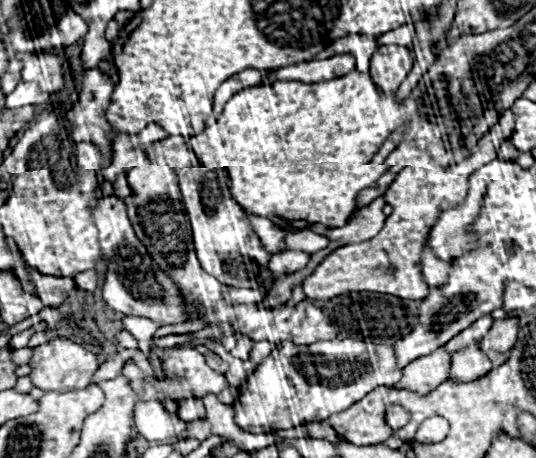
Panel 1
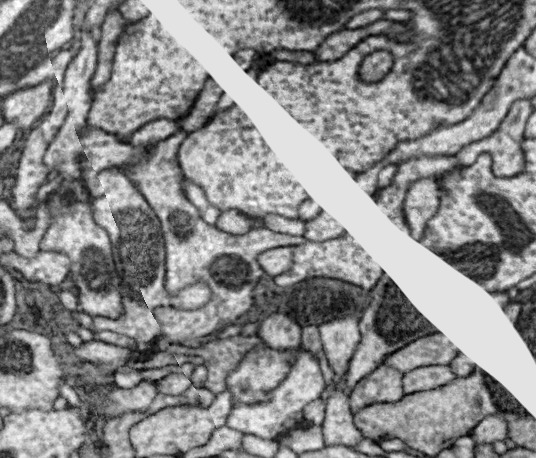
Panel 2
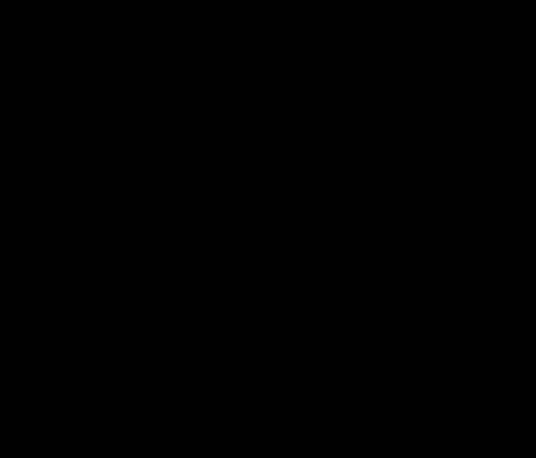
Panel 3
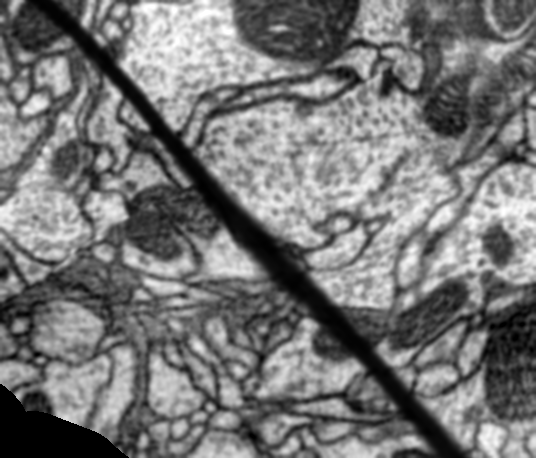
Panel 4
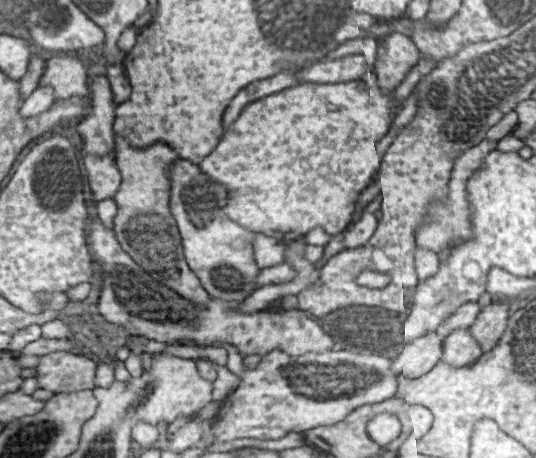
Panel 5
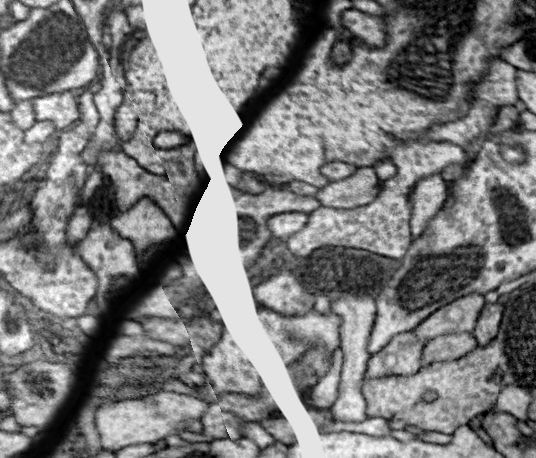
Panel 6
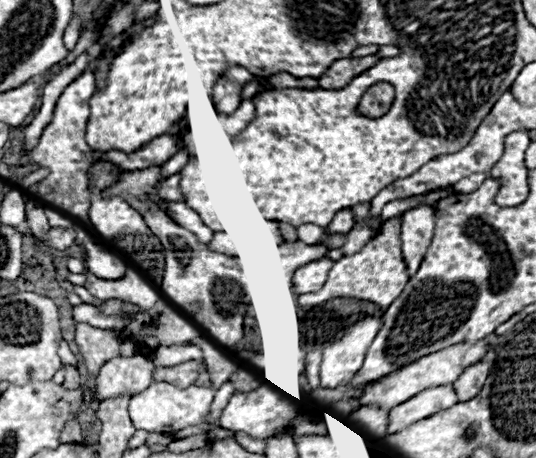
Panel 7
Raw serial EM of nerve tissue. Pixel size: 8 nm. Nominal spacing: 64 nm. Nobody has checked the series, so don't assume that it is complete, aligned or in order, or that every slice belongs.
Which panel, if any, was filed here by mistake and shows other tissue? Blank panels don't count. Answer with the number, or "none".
none

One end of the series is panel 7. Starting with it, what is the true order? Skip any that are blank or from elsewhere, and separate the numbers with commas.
7, 2, 6, 4, 1, 5

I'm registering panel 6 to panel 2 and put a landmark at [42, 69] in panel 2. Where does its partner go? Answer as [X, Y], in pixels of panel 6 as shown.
[60, 82]

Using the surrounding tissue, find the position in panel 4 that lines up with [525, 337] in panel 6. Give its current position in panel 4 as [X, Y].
[506, 369]

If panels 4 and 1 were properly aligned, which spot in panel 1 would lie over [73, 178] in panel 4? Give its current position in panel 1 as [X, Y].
[75, 177]

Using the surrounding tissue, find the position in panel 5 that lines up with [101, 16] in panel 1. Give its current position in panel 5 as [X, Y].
[114, 24]

